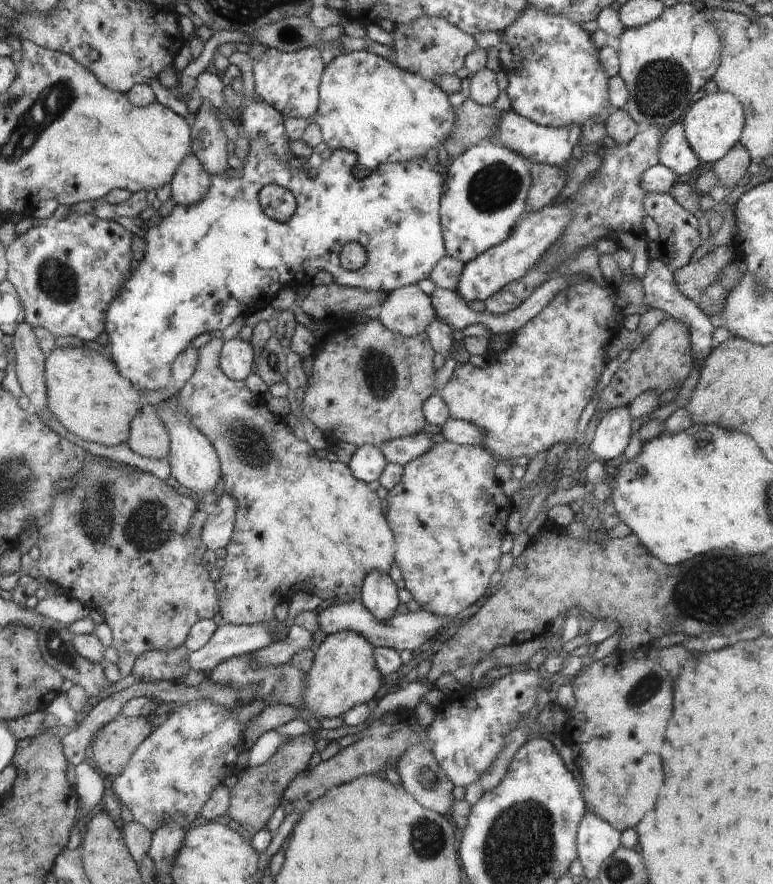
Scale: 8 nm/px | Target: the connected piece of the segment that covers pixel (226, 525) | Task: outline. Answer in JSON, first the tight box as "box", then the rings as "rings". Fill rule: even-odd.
{"box":[202,494,236,550],"rings":[[[224,494],[210,507],[207,524],[203,526],[202,539],[210,550],[220,550],[230,542],[235,527],[236,499]]]}

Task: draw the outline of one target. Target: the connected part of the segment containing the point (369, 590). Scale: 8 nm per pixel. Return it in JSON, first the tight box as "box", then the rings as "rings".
{"box":[361,571,398,621],"rings":[[[372,571],[362,582],[361,602],[381,621],[388,620],[396,614],[398,608],[398,592],[394,581],[388,573]]]}

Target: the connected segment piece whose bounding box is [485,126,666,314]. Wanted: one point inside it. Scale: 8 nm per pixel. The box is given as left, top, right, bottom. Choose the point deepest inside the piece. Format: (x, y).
(610, 206)

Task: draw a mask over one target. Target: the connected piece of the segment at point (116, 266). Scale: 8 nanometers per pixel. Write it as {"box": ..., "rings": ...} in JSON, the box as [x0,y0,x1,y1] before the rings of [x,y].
{"box":[5,214,132,340],"rings":[[[70,214],[64,220],[55,220],[49,218],[42,220],[40,226],[27,229],[26,232],[18,234],[13,242],[5,248],[5,255],[8,261],[7,279],[14,285],[23,309],[25,310],[25,321],[33,328],[42,327],[51,332],[55,337],[60,336],[76,336],[80,340],[95,340],[95,338],[106,329],[106,310],[110,308],[110,302],[118,297],[120,292],[120,280],[122,276],[126,276],[130,272],[130,262],[132,262],[132,237],[128,234],[128,230],[122,225],[108,219],[99,219],[94,214],[78,216]]]}

